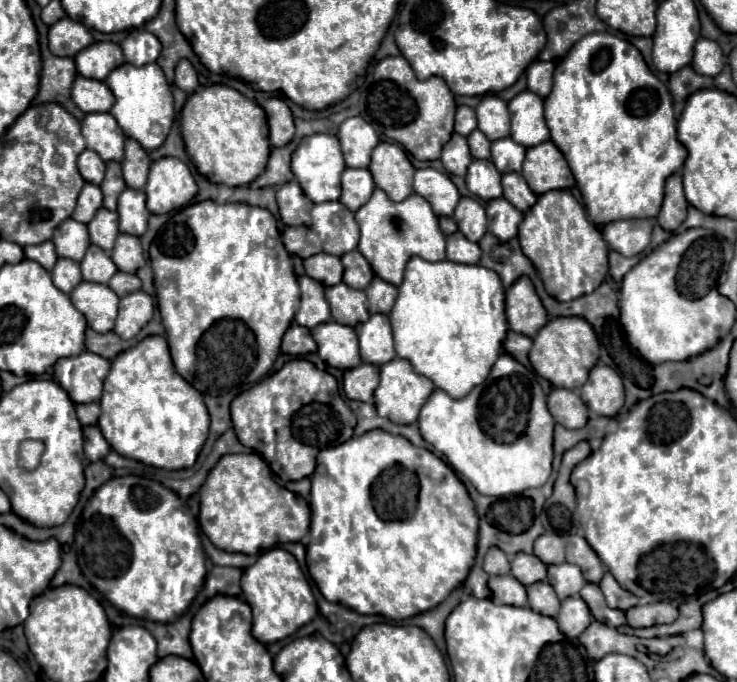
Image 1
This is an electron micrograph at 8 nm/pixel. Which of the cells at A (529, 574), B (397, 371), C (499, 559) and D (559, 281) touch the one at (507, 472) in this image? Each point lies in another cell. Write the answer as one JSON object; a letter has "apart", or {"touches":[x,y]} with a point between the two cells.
{"A":"apart","B":{"touches":[423,404]},"C":"apart","D":"apart"}

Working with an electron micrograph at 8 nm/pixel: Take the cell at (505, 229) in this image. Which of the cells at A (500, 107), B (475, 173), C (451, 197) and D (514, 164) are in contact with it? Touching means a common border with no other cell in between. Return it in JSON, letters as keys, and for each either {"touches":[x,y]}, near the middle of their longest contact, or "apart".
{"A":"apart","B":{"touches":[493,199]},"C":"apart","D":"apart"}

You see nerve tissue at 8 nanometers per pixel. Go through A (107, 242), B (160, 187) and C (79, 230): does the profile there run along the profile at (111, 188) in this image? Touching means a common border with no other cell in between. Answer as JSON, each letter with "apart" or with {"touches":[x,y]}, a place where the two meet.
{"A":{"touches":[109,209]},"B":"apart","C":"apart"}

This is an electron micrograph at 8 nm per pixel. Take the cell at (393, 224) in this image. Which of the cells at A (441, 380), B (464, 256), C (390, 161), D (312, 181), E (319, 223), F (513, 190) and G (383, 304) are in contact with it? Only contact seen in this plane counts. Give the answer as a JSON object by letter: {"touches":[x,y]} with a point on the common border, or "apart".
{"A":{"touches":[419,257]},"B":{"touches":[445,247]},"C":{"touches":[390,197]},"D":"apart","E":{"touches":[358,228]},"F":"apart","G":{"touches":[385,280]}}

